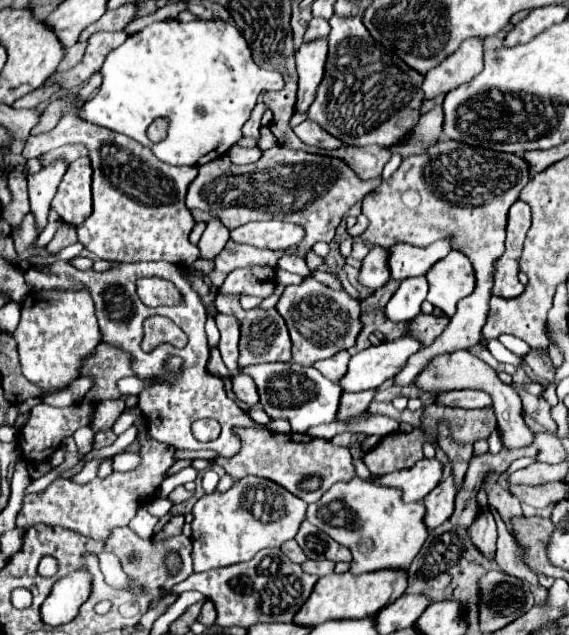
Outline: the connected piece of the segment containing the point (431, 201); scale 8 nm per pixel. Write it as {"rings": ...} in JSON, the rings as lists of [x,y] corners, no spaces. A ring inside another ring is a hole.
{"rings":[[[439,140],[427,150],[427,154],[405,158],[399,170],[383,182],[375,194],[363,198],[363,214],[369,218],[369,228],[361,234],[361,240],[383,248],[399,242],[429,246],[437,240],[449,240],[453,250],[467,254],[477,278],[473,294],[457,304],[457,312],[445,328],[445,334],[441,334],[433,346],[421,348],[413,354],[393,378],[393,384],[409,386],[433,354],[451,354],[479,344],[493,288],[493,260],[503,254],[507,210],[519,198],[519,192],[527,182],[529,164],[519,154],[497,152],[455,140]],[[439,192],[447,192],[447,196],[443,198]]]}

